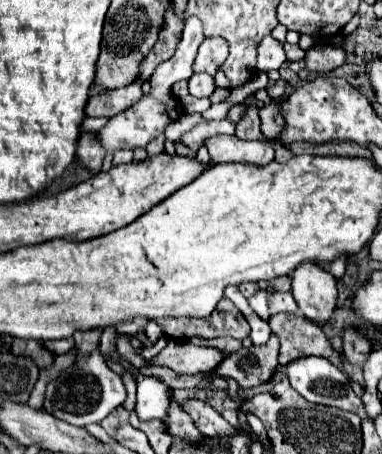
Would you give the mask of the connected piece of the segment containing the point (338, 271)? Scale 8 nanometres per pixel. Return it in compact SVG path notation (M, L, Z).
M337 257L335 261L331 261L329 265L321 265L325 271L329 271L335 279L341 279L345 275L345 259L347 257Z

